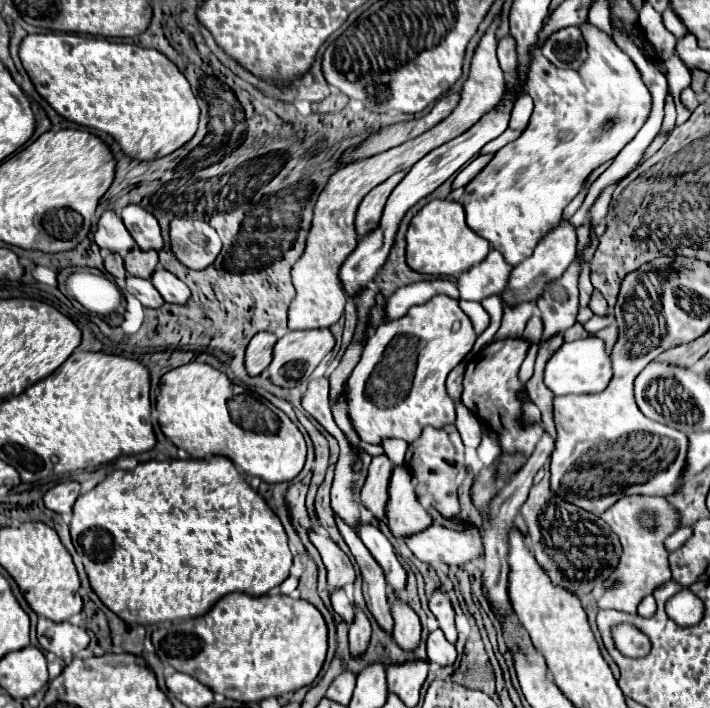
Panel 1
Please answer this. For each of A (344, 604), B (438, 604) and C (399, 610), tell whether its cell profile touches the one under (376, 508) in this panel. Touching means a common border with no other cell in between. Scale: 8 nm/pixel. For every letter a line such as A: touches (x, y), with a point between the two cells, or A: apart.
A: apart
B: apart
C: apart

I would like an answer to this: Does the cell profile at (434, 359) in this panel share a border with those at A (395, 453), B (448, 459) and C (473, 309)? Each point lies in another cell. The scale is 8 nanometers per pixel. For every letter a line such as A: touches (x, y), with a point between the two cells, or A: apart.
A: touches (395, 438)
B: touches (431, 425)
C: touches (467, 317)

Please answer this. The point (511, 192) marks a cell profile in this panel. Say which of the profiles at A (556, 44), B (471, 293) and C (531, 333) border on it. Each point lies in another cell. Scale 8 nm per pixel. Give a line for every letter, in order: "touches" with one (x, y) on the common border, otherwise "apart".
A: touches (569, 68)
B: touches (503, 256)
C: apart

